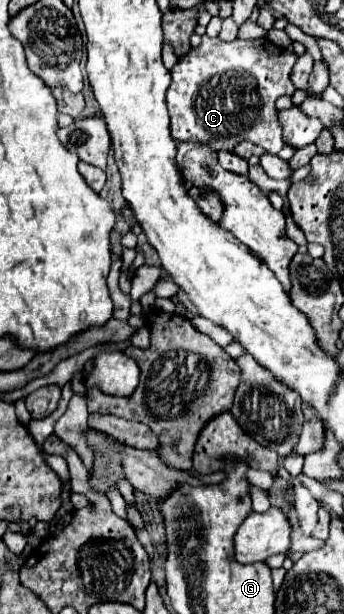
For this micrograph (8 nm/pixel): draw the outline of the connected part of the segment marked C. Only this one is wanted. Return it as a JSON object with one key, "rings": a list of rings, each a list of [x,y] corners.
{"rings":[[[203,35],[203,43],[193,47],[187,55],[183,55],[173,67],[173,81],[167,89],[167,107],[171,117],[171,135],[175,141],[195,141],[205,143],[213,151],[233,149],[241,141],[251,141],[263,147],[267,153],[277,155],[283,147],[281,127],[277,121],[275,101],[281,95],[293,95],[295,87],[289,79],[289,73],[297,61],[295,53],[273,45],[267,37],[261,39],[235,39],[231,43],[221,41],[219,37],[211,39]]]}

